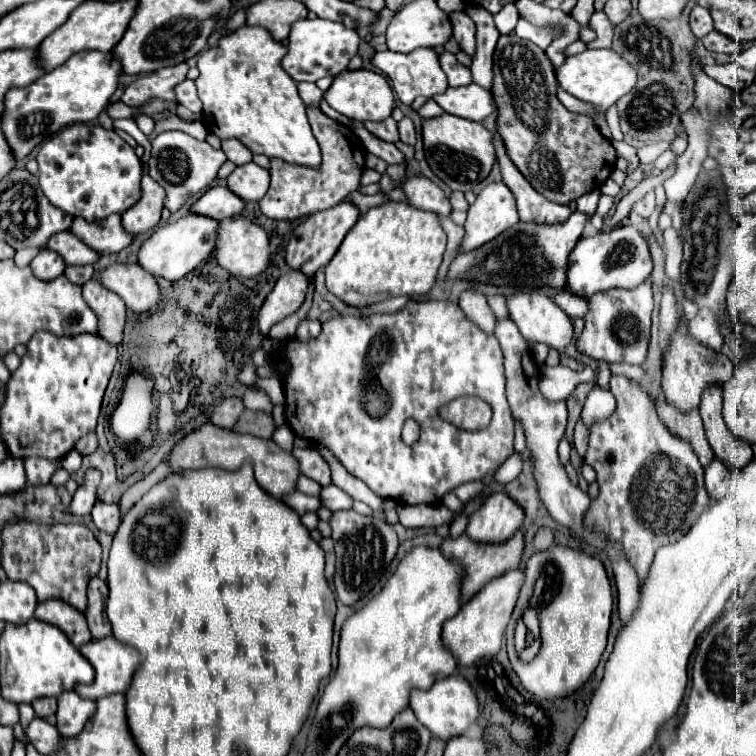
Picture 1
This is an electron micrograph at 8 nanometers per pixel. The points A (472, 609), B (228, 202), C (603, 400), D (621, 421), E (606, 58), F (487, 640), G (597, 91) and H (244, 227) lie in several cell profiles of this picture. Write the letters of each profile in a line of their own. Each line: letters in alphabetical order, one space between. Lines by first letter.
A F
B
C
D
E G
H

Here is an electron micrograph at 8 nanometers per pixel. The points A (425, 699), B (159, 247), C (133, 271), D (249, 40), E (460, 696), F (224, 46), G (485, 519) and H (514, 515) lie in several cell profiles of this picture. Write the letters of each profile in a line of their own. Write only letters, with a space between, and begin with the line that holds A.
A E
B
C
D F
G H

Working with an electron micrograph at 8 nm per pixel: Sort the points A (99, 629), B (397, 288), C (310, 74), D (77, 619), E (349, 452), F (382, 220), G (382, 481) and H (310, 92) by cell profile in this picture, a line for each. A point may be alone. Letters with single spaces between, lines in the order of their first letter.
A
B F
C
D
E G
H

